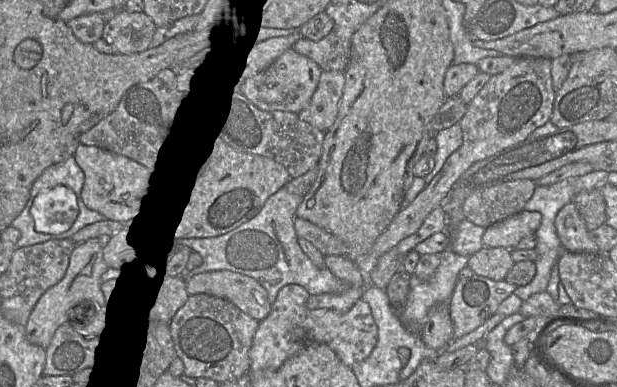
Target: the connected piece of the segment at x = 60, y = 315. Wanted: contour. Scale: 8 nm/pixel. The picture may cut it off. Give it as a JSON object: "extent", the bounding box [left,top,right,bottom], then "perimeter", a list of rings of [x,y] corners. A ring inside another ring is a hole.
{"extent":[25,238,107,349],"perimeter":[[[92,238],[76,243],[64,277],[43,293],[29,317],[25,326],[25,335],[29,342],[46,349],[56,329],[70,321],[69,312],[78,304],[91,302],[97,307],[93,313],[103,311],[100,277],[107,270],[104,265],[104,239],[106,238]]]}

